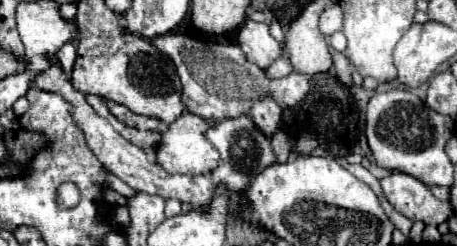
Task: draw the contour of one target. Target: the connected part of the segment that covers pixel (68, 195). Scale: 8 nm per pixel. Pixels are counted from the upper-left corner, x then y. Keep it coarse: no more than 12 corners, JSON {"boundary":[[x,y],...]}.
{"boundary":[[62,185],[56,191],[60,209],[76,207],[80,193],[76,185]]}

